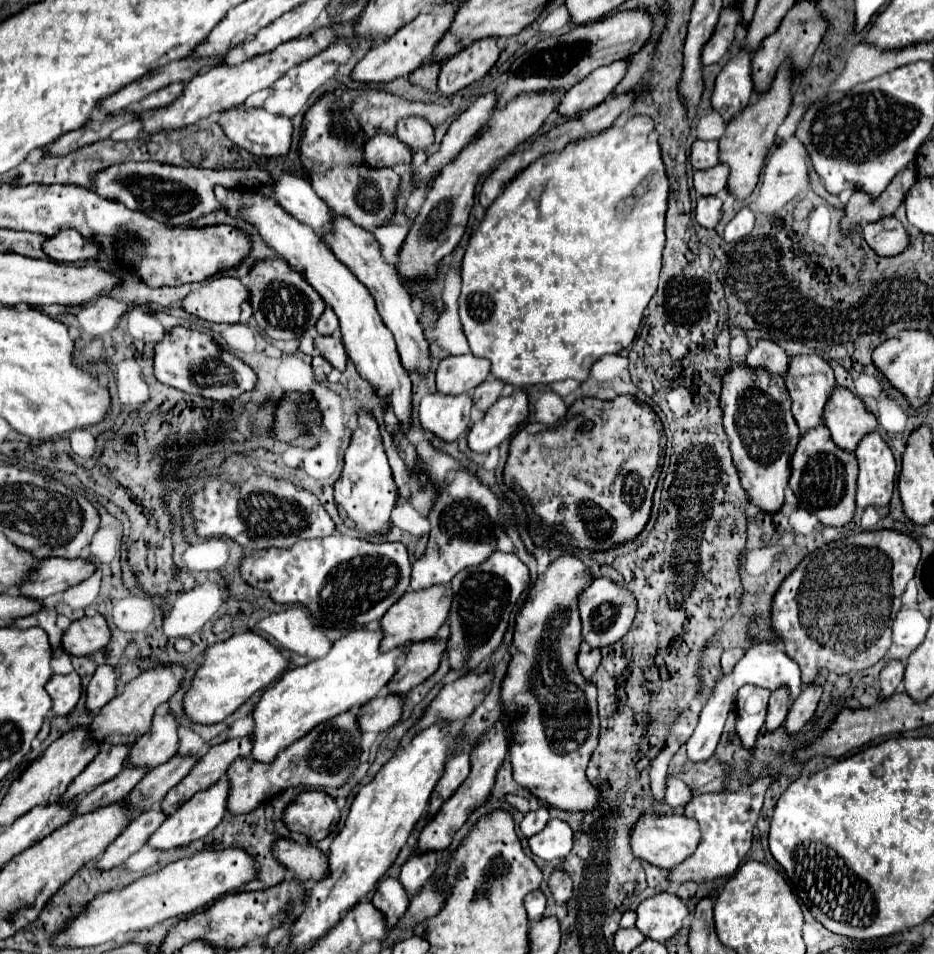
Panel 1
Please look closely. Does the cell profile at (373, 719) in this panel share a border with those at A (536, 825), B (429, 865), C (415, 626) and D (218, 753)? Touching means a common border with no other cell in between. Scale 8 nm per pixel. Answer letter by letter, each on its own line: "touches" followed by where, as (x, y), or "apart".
A: apart
B: apart
C: apart
D: apart

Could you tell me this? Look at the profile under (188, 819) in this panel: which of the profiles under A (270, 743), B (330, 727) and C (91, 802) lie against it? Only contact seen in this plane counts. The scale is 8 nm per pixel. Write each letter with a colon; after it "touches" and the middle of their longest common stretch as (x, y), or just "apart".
A: apart
B: touches (228, 793)
C: apart

